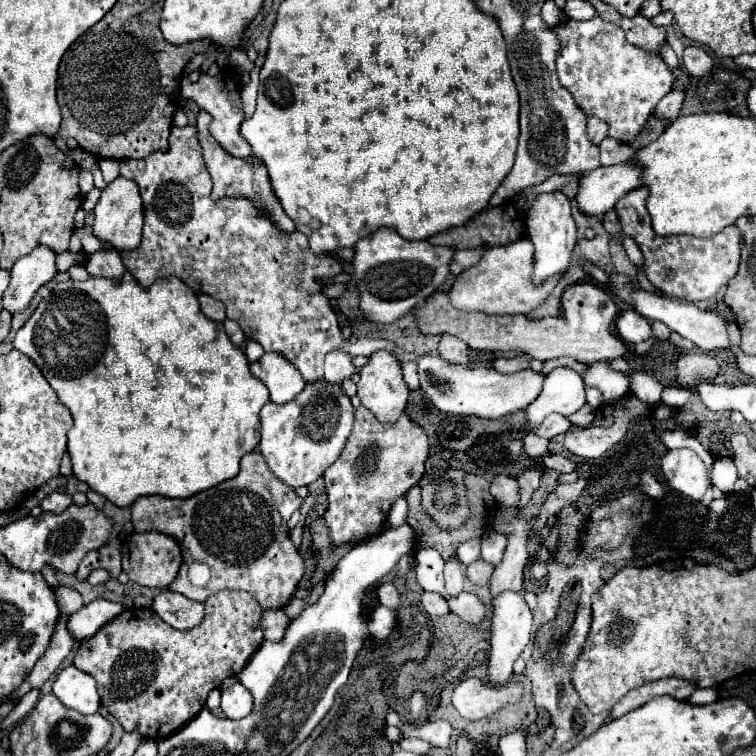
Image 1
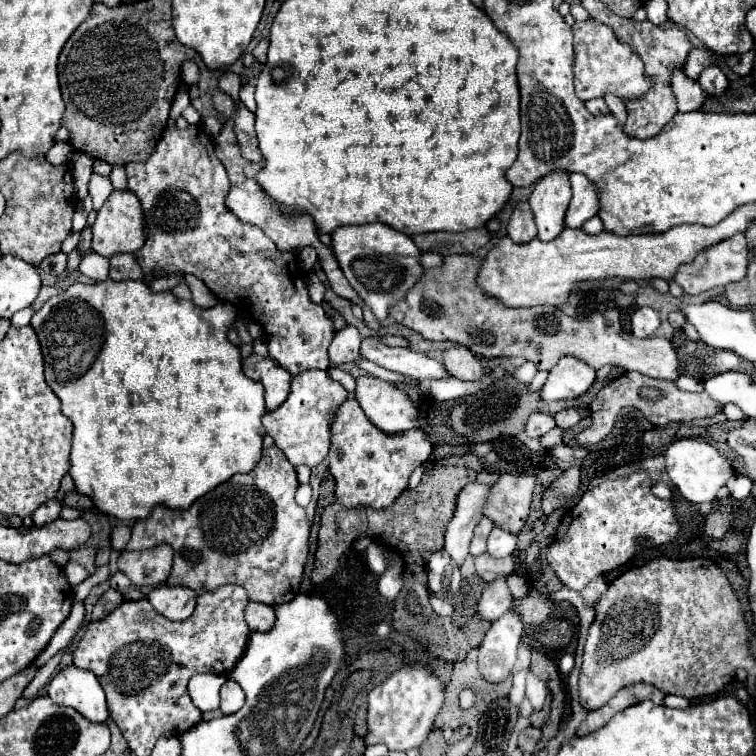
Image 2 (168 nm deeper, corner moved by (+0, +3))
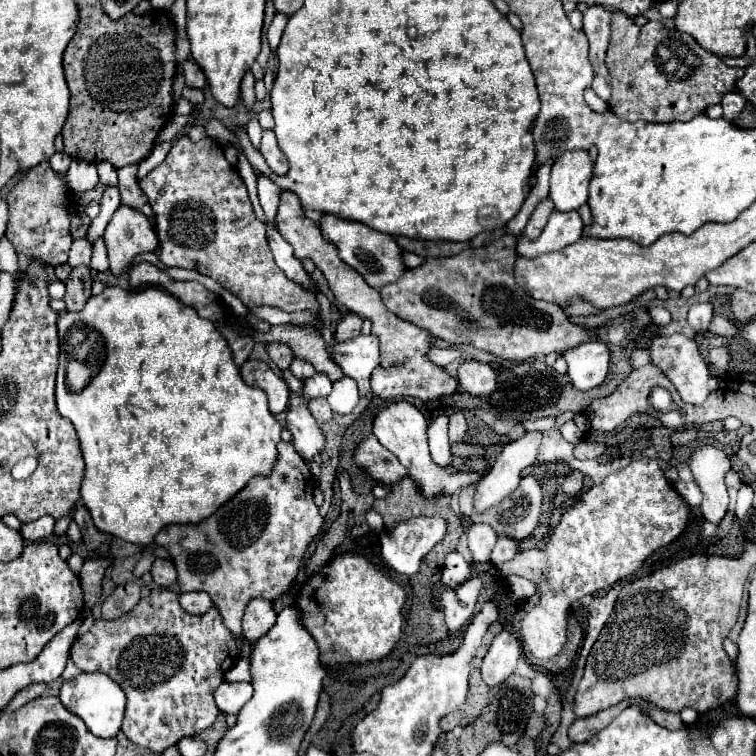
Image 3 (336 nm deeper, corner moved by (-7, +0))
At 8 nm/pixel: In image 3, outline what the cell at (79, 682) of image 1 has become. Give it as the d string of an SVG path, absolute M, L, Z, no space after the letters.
M102 672L78 674L74 680L68 680L62 684L60 700L70 712L74 712L76 716L80 716L84 720L84 724L88 726L88 730L94 736L112 738L120 732L126 698L124 698L124 692L120 692L120 686L116 686L116 682L112 682L106 674L102 674Z

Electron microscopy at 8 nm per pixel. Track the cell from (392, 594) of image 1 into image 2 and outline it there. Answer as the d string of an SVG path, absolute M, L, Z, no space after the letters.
M373 541L366 549L366 558L371 571L380 577L386 567L382 547Z

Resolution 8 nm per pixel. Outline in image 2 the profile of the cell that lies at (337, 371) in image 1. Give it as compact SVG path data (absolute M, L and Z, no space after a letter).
M347 325L345 329L337 331L331 345L329 345L331 365L351 363L353 359L357 359L359 357L359 345L361 345L361 335L355 327Z

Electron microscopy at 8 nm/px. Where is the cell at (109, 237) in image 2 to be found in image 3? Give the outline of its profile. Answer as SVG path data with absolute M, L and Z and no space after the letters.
M120 206L104 230L104 244L108 250L110 270L114 274L124 272L134 256L142 252L154 252L158 238L150 220L130 206Z

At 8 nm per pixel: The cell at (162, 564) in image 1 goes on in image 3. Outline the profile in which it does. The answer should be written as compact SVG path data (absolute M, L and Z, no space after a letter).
M156 558L152 562L150 574L152 574L154 582L162 588L168 588L176 582L176 568L174 568L174 562L168 560L168 558Z

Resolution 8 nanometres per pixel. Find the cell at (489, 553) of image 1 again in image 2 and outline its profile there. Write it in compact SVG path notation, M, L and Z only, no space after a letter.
M493 527L487 539L487 553L493 557L507 557L513 555L515 545L517 545L517 535L503 531L501 527Z

